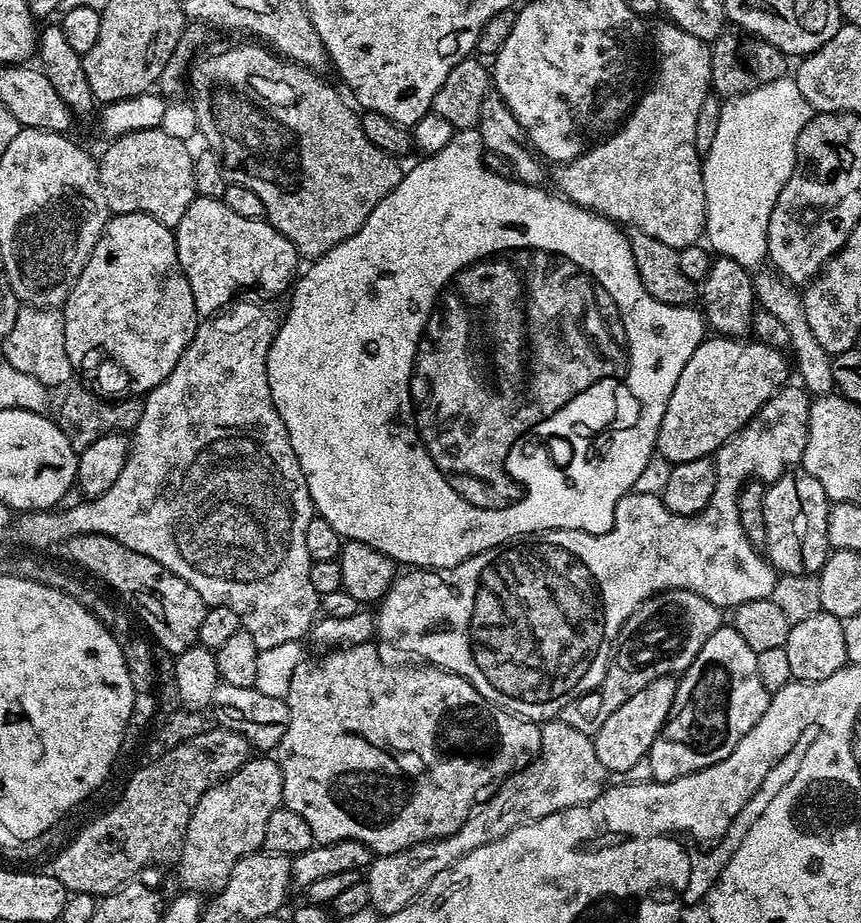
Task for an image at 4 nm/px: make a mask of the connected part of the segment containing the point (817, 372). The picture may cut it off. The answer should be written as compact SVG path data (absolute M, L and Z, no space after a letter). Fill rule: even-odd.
M761 267L759 270L753 271L751 275L755 303L763 311L774 314L774 318L778 318L778 322L782 322L782 326L786 326L790 352L794 357L794 368L795 371L796 368L800 371L801 381L799 380L799 383L813 397L829 395L834 388L832 383L832 356L814 338L814 332L810 330L808 315L804 310L803 295L771 267ZM794 355L796 355L796 360Z

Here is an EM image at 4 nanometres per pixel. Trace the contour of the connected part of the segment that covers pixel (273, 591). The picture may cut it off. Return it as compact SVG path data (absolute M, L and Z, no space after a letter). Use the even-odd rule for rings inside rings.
M236 302L227 310L213 314L203 322L197 323L194 338L186 346L182 358L178 358L174 370L170 370L170 374L157 388L147 393L142 418L131 433L126 466L122 466L122 474L118 474L118 482L114 482L114 486L110 486L106 494L85 498L80 505L71 507L70 510L62 513L56 513L53 510L19 513L14 520L17 542L25 544L28 547L25 549L40 550L36 548L48 548L51 544L63 545L71 536L82 534L109 536L122 546L138 554L146 554L154 558L154 562L166 566L166 570L178 574L178 578L182 578L187 584L194 586L194 590L198 590L205 605L217 604L234 610L234 614L238 614L243 631L250 633L260 649L278 646L282 642L303 641L311 633L312 626L316 623L318 613L321 611L321 601L316 595L314 585L310 582L310 566L313 559L306 550L306 526L310 526L314 509L310 490L306 486L306 478L302 474L302 466L298 466L294 446L290 446L286 426L270 394L268 355L282 319L281 309L276 309L276 306L272 302Z

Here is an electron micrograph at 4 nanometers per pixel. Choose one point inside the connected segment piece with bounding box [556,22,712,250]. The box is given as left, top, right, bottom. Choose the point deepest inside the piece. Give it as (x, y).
(648, 175)

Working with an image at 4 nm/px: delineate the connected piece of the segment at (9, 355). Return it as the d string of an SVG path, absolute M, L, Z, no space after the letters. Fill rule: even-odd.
M21 307L10 334L6 334L2 341L2 354L6 362L14 366L14 370L22 370L22 374L38 378L38 382L42 382L49 390L63 389L69 383L67 380L74 375L70 354L66 354L64 318L55 308Z

